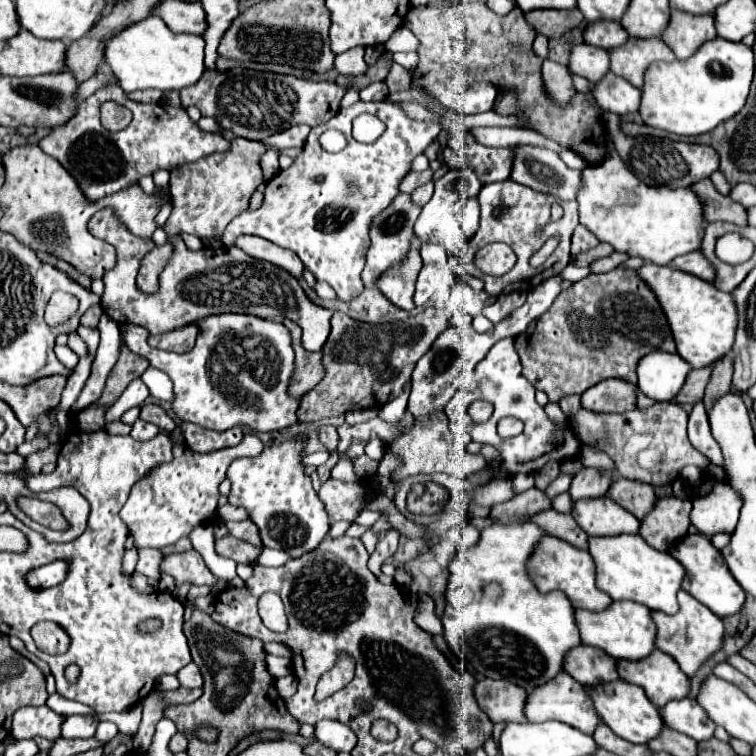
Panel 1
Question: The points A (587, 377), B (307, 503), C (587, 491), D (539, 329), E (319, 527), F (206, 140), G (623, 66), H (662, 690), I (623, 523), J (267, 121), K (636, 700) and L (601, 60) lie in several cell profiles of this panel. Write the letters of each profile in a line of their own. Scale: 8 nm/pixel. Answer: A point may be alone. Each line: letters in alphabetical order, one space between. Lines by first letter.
A D
B E
C
F
G
H
I
J
K
L

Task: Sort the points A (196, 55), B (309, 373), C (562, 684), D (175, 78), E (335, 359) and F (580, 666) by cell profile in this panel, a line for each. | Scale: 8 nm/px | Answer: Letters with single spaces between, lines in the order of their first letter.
A D
B
C
E
F

